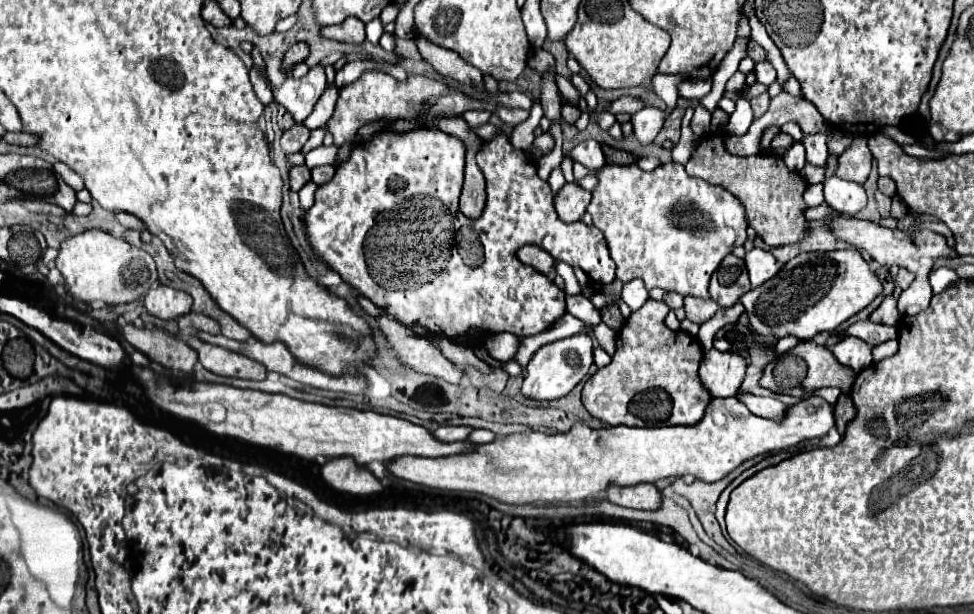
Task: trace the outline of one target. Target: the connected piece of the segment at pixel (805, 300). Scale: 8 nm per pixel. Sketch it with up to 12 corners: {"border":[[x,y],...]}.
{"border":[[856,248],[798,254],[744,304],[756,334],[810,340],[880,294]]}

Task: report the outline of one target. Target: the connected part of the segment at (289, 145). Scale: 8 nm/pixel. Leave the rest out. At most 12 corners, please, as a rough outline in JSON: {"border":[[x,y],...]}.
{"border":[[296,124],[280,138],[284,154],[300,152],[310,138],[304,124]]}

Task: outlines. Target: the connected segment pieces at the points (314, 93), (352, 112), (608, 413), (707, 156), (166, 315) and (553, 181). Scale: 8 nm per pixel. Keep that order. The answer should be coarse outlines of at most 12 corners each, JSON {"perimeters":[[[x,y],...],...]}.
{"perimeters":[[[324,68],[280,88],[268,84],[276,102],[304,122],[326,88]],[[380,70],[340,88],[334,144],[372,120],[490,110],[522,124],[528,110],[480,104],[446,82]],[[648,300],[582,388],[610,426],[694,424],[702,348]],[[700,136],[686,164],[734,194],[780,246],[806,230],[806,182],[780,156],[736,156]],[[158,284],[144,306],[152,316],[176,320],[192,308],[182,290]],[[554,168],[548,184],[552,194],[564,186],[564,174],[560,168]]]}

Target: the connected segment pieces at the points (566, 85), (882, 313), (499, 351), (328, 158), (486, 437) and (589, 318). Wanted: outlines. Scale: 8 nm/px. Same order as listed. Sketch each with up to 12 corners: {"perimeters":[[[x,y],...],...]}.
{"perimeters":[[[558,74],[558,90],[572,106],[578,106],[580,92],[568,78]],[[888,298],[870,314],[872,322],[898,326],[896,300]],[[510,332],[486,340],[488,354],[500,362],[514,358],[520,338]],[[332,144],[306,154],[306,166],[334,164],[338,148]],[[477,429],[468,441],[485,444],[493,441],[495,434],[487,429]],[[581,293],[566,296],[566,311],[589,328],[602,322]]]}

